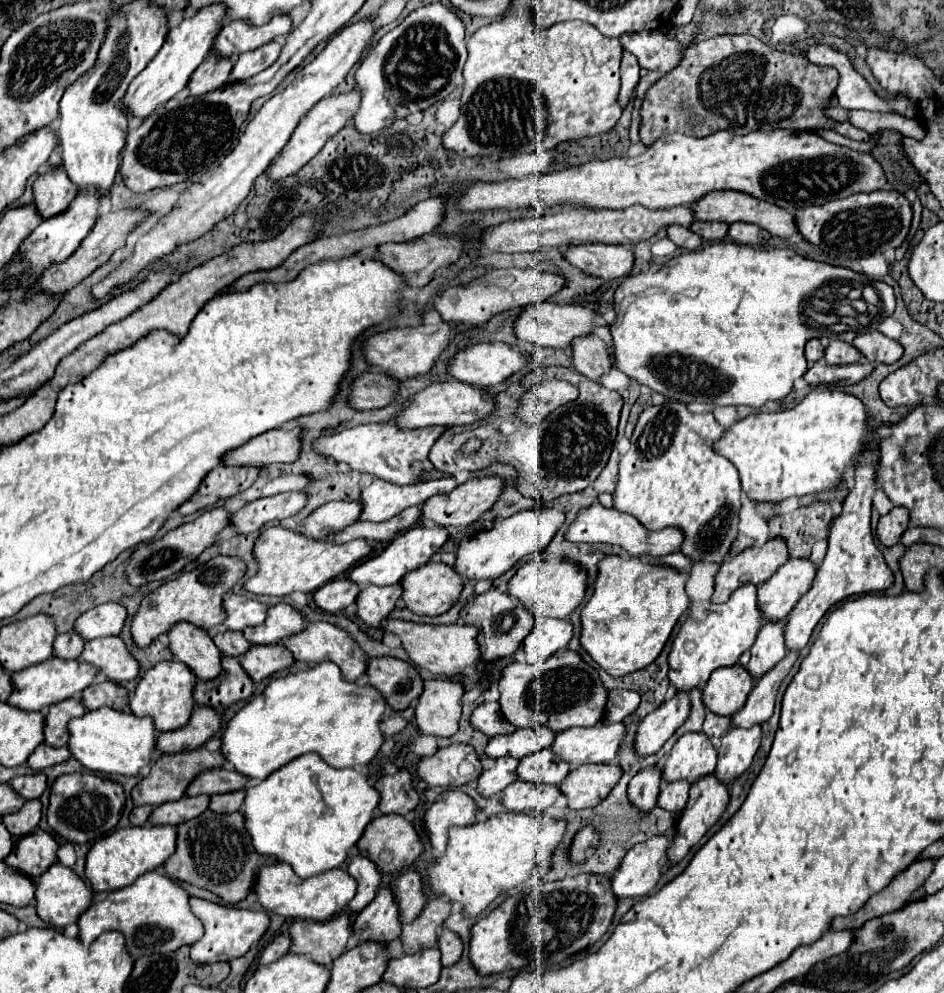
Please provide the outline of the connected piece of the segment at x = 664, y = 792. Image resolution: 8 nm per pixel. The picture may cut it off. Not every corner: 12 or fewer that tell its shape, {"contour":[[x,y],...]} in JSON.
{"contour":[[663,784],[657,804],[681,814],[691,784]]}

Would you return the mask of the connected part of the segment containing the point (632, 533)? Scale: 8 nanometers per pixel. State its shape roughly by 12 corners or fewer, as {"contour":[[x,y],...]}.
{"contour":[[599,502],[577,514],[571,542],[605,542],[659,560],[683,544],[679,528],[649,532]]}

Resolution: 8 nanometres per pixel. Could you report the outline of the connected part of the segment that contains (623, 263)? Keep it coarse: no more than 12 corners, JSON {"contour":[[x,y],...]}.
{"contour":[[577,244],[565,258],[603,280],[627,278],[633,252],[613,244]]}

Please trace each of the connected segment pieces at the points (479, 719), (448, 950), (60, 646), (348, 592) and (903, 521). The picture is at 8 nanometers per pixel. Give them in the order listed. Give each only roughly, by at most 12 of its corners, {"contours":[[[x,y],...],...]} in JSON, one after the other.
{"contours":[[[483,702],[471,724],[483,734],[511,734],[515,726],[503,720],[497,702]],[[445,928],[439,936],[441,964],[453,966],[463,954],[463,942]],[[75,632],[55,638],[55,656],[77,660],[85,640]],[[337,578],[313,598],[321,610],[335,614],[357,600],[361,588]],[[907,508],[881,516],[877,538],[883,546],[899,542],[909,526]]]}

